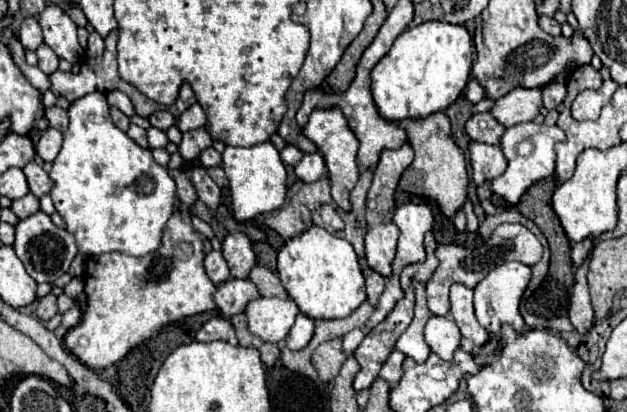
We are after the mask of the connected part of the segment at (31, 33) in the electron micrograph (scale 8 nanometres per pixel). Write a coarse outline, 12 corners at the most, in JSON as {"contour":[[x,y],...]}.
{"contour":[[26,17],[20,25],[24,49],[42,43],[42,29],[36,17]]}

